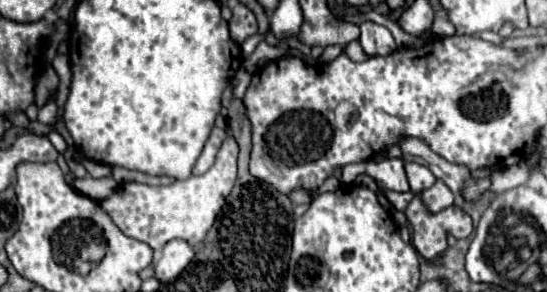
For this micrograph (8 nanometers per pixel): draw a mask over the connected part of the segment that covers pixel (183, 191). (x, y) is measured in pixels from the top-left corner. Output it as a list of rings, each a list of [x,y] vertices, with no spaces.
[[[227,133],[215,165],[203,175],[191,175],[183,181],[173,181],[167,187],[149,187],[143,183],[121,183],[115,193],[101,201],[103,211],[111,221],[127,235],[137,241],[147,243],[155,253],[165,247],[171,239],[185,239],[191,245],[203,241],[211,229],[217,213],[221,211],[225,197],[231,193],[237,179],[237,141]]]

